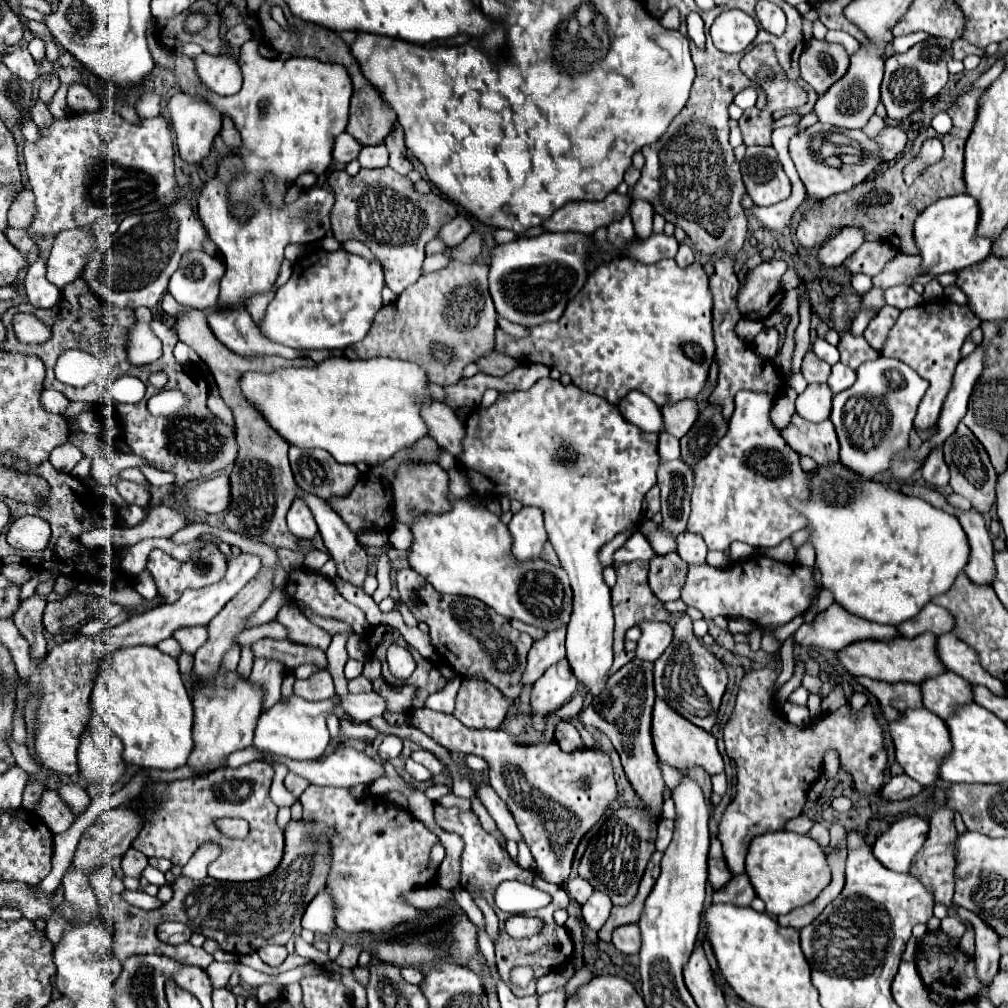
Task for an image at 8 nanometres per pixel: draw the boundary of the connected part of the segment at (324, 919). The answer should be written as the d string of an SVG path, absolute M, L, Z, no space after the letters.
M321 890L303 914L303 928L315 934L331 934L335 930L333 910L333 900L329 900L327 890Z

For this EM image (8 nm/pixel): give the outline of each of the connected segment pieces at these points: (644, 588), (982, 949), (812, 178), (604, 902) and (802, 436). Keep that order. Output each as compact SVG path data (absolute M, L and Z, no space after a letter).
M635 560L629 564L613 564L615 574L617 574L617 582L611 588L611 596L613 596L613 612L615 612L615 652L623 650L623 636L627 632L627 628L635 626L641 620L669 620L669 612L663 608L663 602L659 602L655 598L655 594L651 592L651 588L647 586L647 572L649 572L649 562L643 560Z
M957 908L957 916L963 920L969 920L975 928L975 964L977 964L977 976L981 980L991 980L999 970L999 940L1001 936L975 912L967 912L965 908Z
M819 122L817 126L819 126L819 134L821 134L821 132L841 132L841 134L845 134L845 136L849 136L851 140L857 140L861 146L867 146L867 150L871 150L871 154L867 154L859 164L843 164L843 166L839 166L839 168L831 168L831 166L827 166L827 164L823 164L823 162L817 162L817 160L809 154L809 142L811 142L811 136L813 136L815 130L813 130L813 128L807 128L807 130L803 130L801 134L797 134L797 136L789 142L789 152L791 152L791 158L793 158L793 162L795 162L797 174L799 174L801 182L803 182L809 198L813 198L813 200L825 200L825 198L831 196L831 194L845 192L845 190L853 188L855 184L859 184L861 180L875 176L877 166L879 166L879 160L877 160L877 154L879 154L879 152L877 152L877 144L873 144L871 138L867 138L861 130L843 130L843 128L835 128L835 126L831 126L831 124L821 124L821 122Z
M593 892L591 898L587 900L587 904L583 906L583 920L587 922L587 926L595 932L601 930L601 926L605 924L605 920L609 918L611 912L611 900L605 892Z
M793 414L791 424L781 430L781 436L795 452L811 456L817 464L829 464L829 460L839 460L837 434L831 420L813 424L803 420L799 414Z

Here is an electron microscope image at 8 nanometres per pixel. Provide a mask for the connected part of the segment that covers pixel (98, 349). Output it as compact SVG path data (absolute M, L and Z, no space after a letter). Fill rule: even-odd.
M77 278L73 284L67 284L63 290L61 290L61 298L59 302L53 306L53 308L36 309L29 303L22 303L18 306L11 307L2 317L3 325L7 330L7 338L2 344L3 350L15 350L15 352L23 352L23 354L35 354L43 360L45 368L47 368L47 376L45 376L45 388L55 388L55 390L61 390L69 400L83 400L83 402L113 402L111 400L111 394L109 394L109 388L107 386L101 386L101 384L87 384L83 388L73 388L73 386L67 386L63 382L59 382L53 374L53 368L55 368L55 360L57 356L67 350L67 348L79 348L79 350L87 350L91 352L93 356L97 358L103 358L103 360L111 360L111 358L119 358L123 354L123 346L119 346L119 338L125 338L129 334L129 328L135 326L135 314L133 310L121 310L121 308L111 308L111 314L113 314L113 324L109 324L109 306L97 298L93 292L89 292L89 286L83 278ZM79 296L81 296L81 304L79 304ZM18 312L29 312L37 316L43 324L47 324L51 328L51 338L45 342L45 344L21 344L15 336L12 319ZM119 330L119 338L109 338L109 346L107 344L99 344L99 334L101 332L109 332L109 336L117 336L115 332ZM107 348L113 350L113 354L107 354Z

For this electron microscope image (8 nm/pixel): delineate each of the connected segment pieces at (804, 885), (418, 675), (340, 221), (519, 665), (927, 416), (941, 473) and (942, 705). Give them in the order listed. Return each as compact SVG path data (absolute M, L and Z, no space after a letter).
M779 830L755 836L749 844L745 872L755 888L755 894L765 902L767 914L779 916L793 908L813 902L817 894L829 884L829 866L821 846L809 836Z
M409 646L409 652L413 654L415 662L417 662L417 668L413 672L413 680L407 680L407 682L401 682L405 686L413 686L415 688L415 698L413 698L413 708L421 708L425 706L425 700L427 696L437 692L439 688L443 688L448 679L444 678L442 674L428 661Z
M389 166L377 170L361 168L357 176L333 172L329 184L335 192L335 206L331 210L333 236L339 242L349 240L349 236L363 242L383 264L385 284L395 294L413 286L423 270L425 244L437 236L443 224L457 216L455 204L433 192L417 192L407 176L397 174Z
M401 568L397 572L395 584L399 590L399 600L413 612L419 622L429 626L433 648L437 648L437 654L451 666L453 672L459 676L483 674L483 678L497 686L507 698L519 698L523 690L521 678L527 666L527 652L533 644L529 634L511 628L509 618L499 616L493 608L477 598L439 594L413 568Z
M941 298L941 300L923 302L915 308L903 310L899 320L891 328L889 338L881 350L881 356L899 358L907 366L911 366L917 374L921 374L923 378L927 378L931 382L929 390L925 392L925 396L919 404L919 412L915 416L917 430L929 430L929 428L937 426L937 420L943 410L943 402L951 388L951 378L953 378L955 366L961 360L963 340L971 330L979 328L979 324L981 324L981 320L969 310L969 306L959 306L959 304L951 302L949 298Z
M937 446L929 452L929 456L923 462L923 478L931 486L947 486L949 484L949 468L943 460L943 446Z
M943 672L939 676L927 678L921 682L921 696L923 696L923 706L937 714L939 718L949 716L951 708L957 704L973 702L971 694L971 684L965 684L961 676L955 672Z

